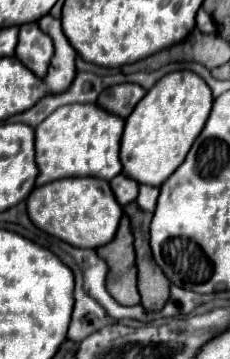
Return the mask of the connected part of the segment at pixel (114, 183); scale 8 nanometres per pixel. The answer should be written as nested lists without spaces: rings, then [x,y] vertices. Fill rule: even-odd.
[[[125,174],[115,176],[109,184],[111,184],[111,190],[113,190],[113,194],[115,194],[115,198],[117,198],[117,202],[121,206],[133,202],[137,198],[137,194],[139,194],[139,184],[135,180],[127,178]]]

